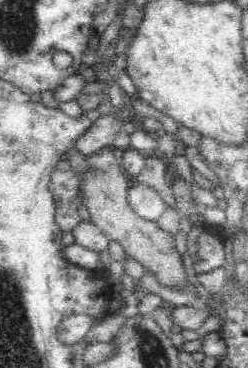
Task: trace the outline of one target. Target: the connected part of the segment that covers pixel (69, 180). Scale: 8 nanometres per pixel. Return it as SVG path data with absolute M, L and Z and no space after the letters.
M68 160L61 161L51 174L49 191L53 196L55 225L60 232L73 232L83 221L77 208L80 192L78 179Z

